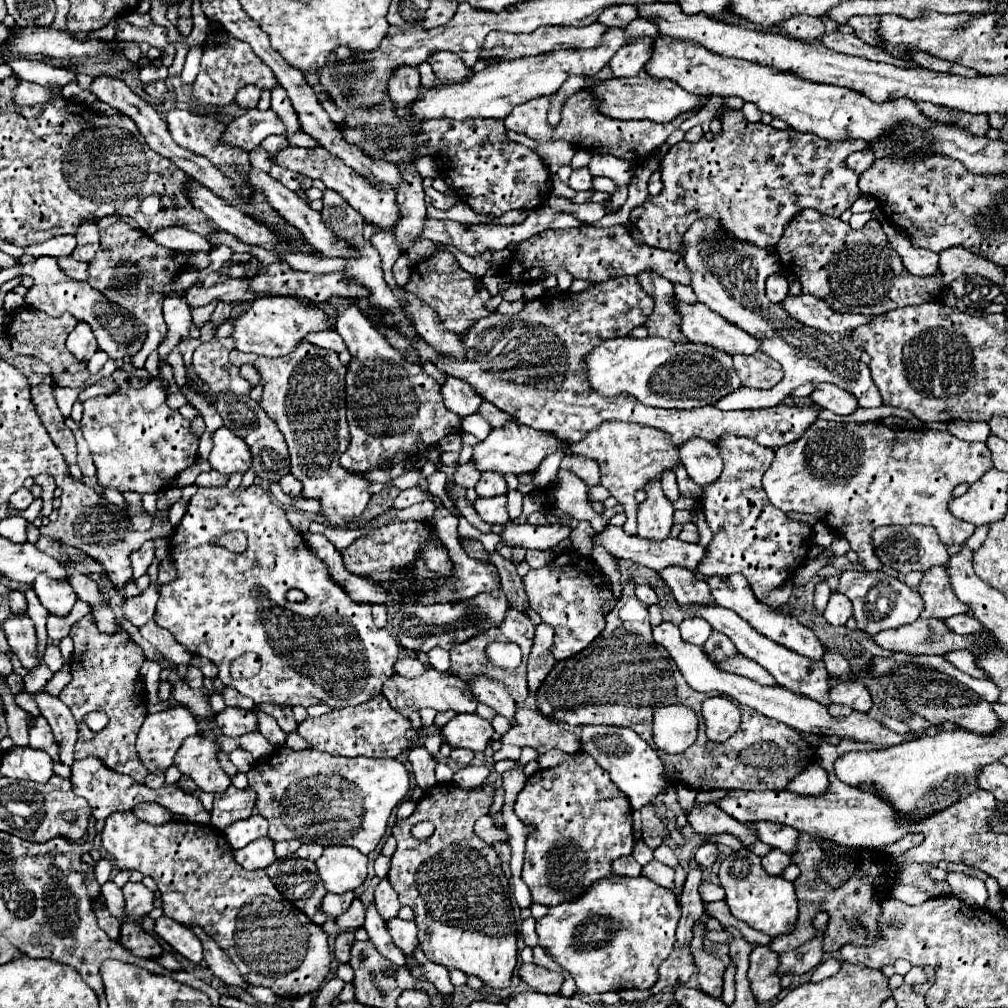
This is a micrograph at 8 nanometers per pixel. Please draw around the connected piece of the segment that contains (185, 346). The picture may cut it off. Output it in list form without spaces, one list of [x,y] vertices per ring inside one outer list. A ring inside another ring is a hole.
[[[183,338],[183,342],[179,342],[179,352],[183,356],[183,364],[185,364],[185,370],[191,368],[191,354],[195,352],[195,348],[199,346],[201,342],[197,338]]]

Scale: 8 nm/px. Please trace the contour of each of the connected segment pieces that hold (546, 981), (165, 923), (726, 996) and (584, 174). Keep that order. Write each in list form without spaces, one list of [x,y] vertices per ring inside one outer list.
[[[523,964],[519,968],[519,976],[529,988],[533,988],[537,992],[543,992],[543,994],[555,994],[555,992],[559,992],[559,988],[563,984],[561,974],[549,972],[545,968],[537,966],[537,964]]]
[[[161,916],[155,920],[155,932],[165,942],[169,942],[179,954],[183,954],[187,960],[191,960],[195,964],[201,962],[201,958],[203,958],[201,942],[191,930],[187,930],[187,926],[181,926],[179,922],[175,922],[167,916]]]
[[[729,964],[727,966],[727,970],[725,970],[725,976],[723,976],[723,1002],[725,1004],[731,1004],[731,1000],[735,1000],[735,986],[733,986],[733,972],[735,972],[735,968],[733,968],[733,964]]]
[[[583,166],[583,168],[573,168],[573,172],[571,172],[571,178],[569,178],[569,186],[573,188],[573,190],[591,190],[593,186],[591,186],[591,180],[593,180],[593,176],[591,176],[591,172],[589,172],[589,168],[587,166]]]

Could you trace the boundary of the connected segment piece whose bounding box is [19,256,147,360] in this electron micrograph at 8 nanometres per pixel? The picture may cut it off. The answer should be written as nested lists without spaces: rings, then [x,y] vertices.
[[[39,256],[33,262],[19,266],[19,272],[29,274],[35,280],[35,284],[25,294],[25,304],[29,308],[43,310],[45,314],[51,314],[51,316],[61,316],[63,312],[69,312],[77,320],[87,322],[93,328],[99,348],[107,352],[109,358],[113,360],[131,356],[131,344],[139,342],[139,334],[143,336],[147,334],[147,328],[137,318],[133,318],[133,314],[129,314],[125,308],[109,302],[103,294],[99,294],[99,290],[91,288],[87,282],[79,282],[79,280],[65,276],[55,256]]]

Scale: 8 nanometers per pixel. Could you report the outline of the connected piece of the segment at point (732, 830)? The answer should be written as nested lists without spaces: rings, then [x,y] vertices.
[[[715,804],[691,806],[691,810],[687,810],[687,824],[697,834],[707,834],[707,836],[709,834],[721,834],[721,832],[733,834],[745,844],[745,848],[749,848],[757,856],[765,856],[771,850],[771,846],[763,844],[751,828],[737,822],[735,818],[731,818],[729,814],[719,810]]]

